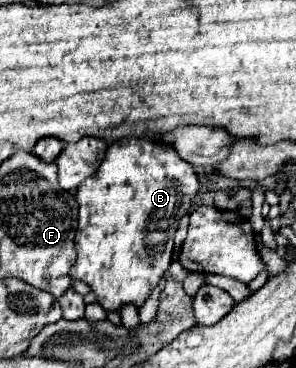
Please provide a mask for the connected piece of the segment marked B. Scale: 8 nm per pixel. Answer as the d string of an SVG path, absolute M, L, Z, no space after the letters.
M145 137L113 141L99 169L77 187L77 261L71 277L89 283L107 311L119 311L127 303L141 307L171 263L175 231L197 193L195 167L183 163L173 147Z

